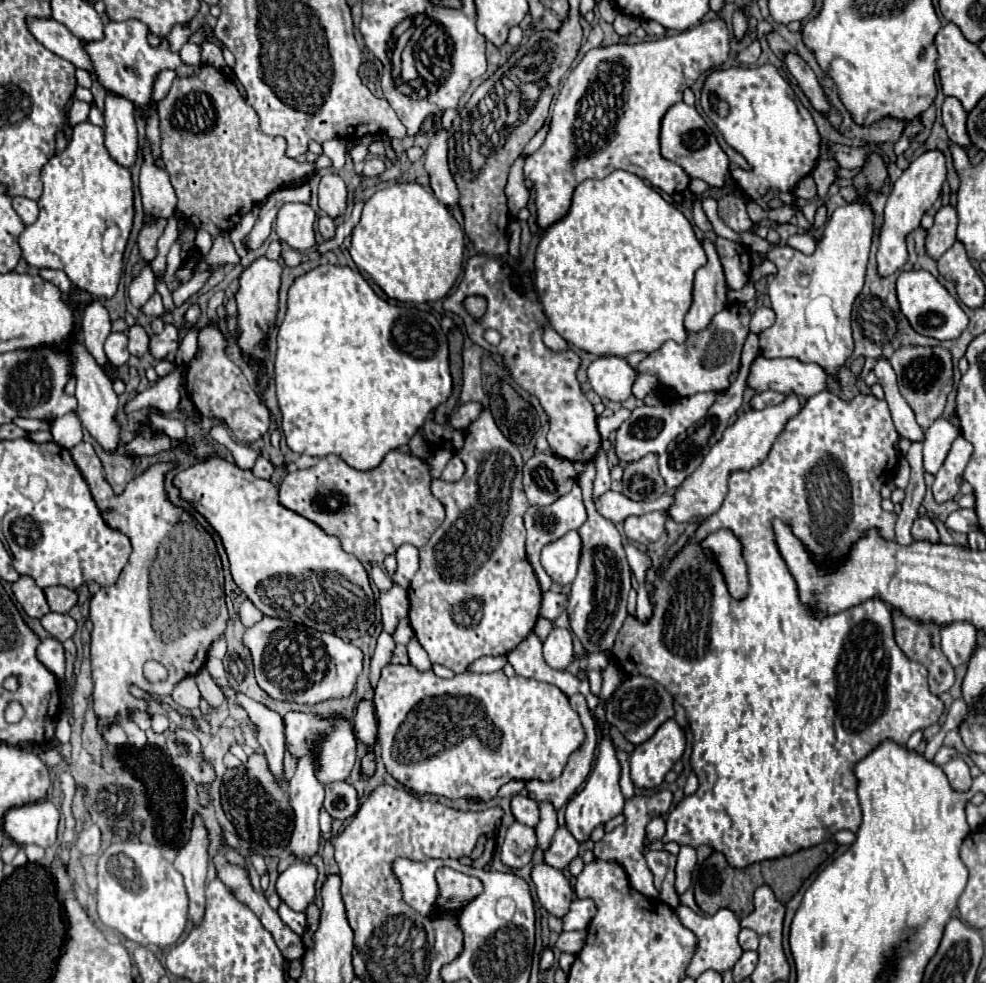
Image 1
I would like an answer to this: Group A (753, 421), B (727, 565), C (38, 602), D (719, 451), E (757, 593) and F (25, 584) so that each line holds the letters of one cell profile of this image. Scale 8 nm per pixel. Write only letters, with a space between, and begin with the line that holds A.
A D
B
C F
E

